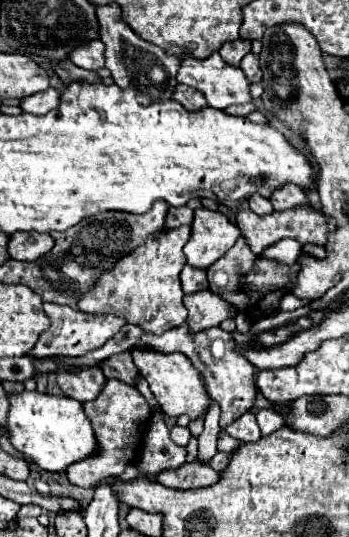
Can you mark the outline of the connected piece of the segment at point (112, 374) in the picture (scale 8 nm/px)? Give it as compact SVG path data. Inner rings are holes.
M120 352L120 354L114 354L106 360L102 360L98 364L98 368L104 372L106 378L118 378L118 380L126 380L128 384L134 386L134 378L138 374L134 362L132 362L132 356L130 352Z

